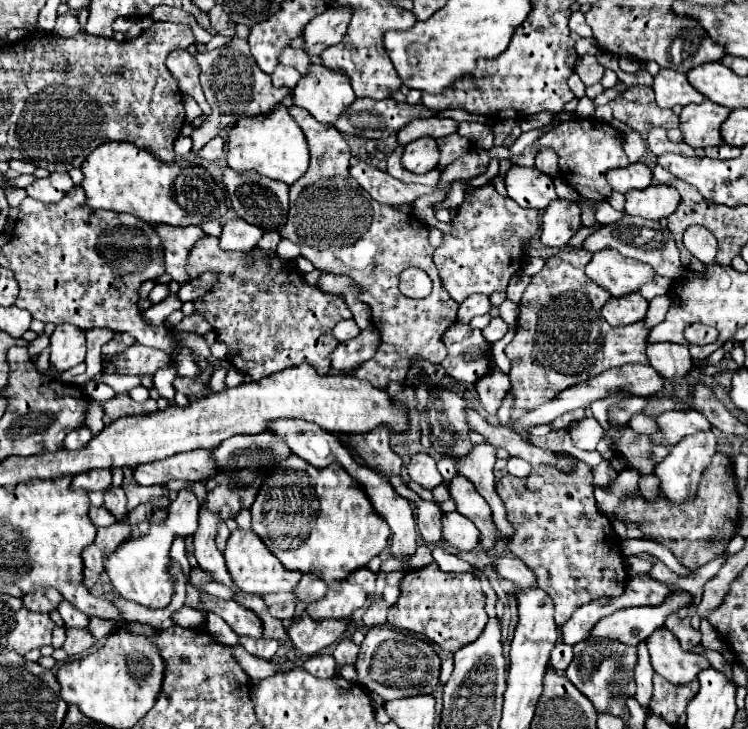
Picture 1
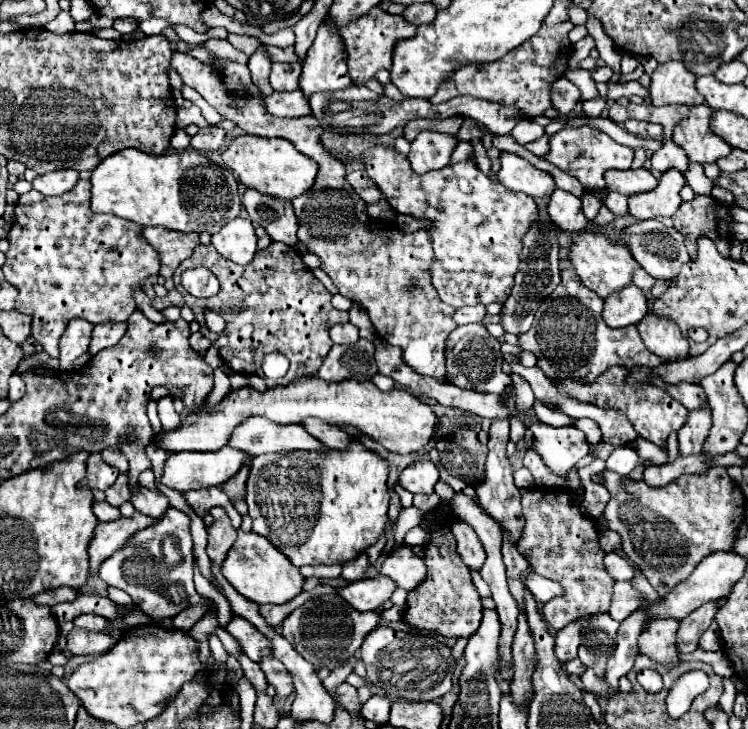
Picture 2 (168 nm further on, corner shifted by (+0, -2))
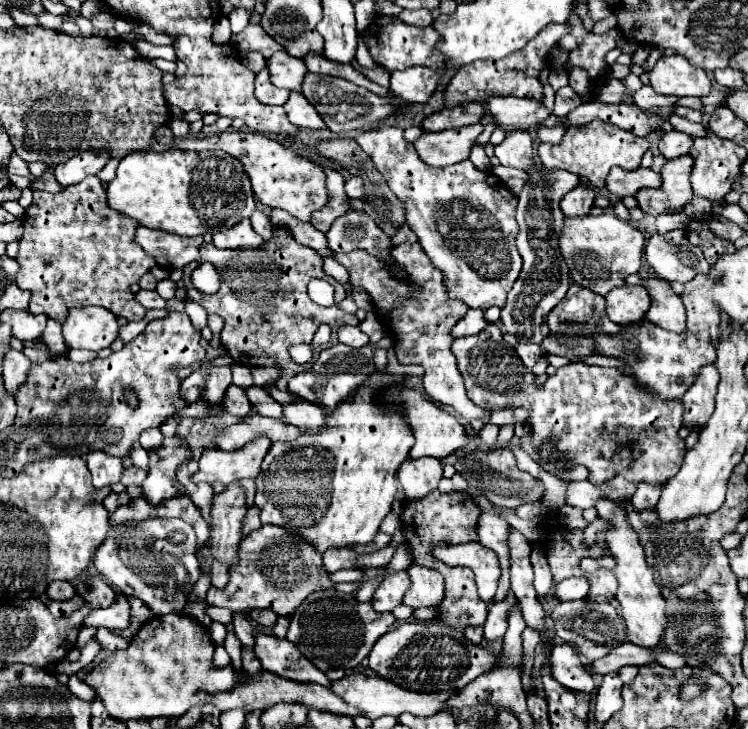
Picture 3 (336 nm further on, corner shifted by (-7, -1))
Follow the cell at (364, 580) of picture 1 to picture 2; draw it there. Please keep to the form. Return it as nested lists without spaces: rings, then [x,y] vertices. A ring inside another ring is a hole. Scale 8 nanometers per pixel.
[[[361,555],[361,559],[357,559],[357,563],[347,563],[347,565],[343,567],[341,577],[343,577],[347,583],[353,583],[353,581],[365,579],[365,577],[367,577],[367,569],[369,569],[367,555]]]

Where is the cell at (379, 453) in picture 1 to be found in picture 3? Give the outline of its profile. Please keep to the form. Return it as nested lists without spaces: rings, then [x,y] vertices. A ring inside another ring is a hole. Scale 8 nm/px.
[[[292,394],[292,402],[282,408],[284,420],[300,428],[302,432],[316,432],[320,430],[320,426],[324,426],[324,412],[320,410],[320,406],[312,406],[310,402],[296,394]]]

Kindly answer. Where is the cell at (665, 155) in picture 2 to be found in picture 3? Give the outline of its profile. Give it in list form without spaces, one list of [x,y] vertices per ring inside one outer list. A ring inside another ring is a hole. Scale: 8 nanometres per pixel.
[[[670,130],[670,132],[664,132],[660,142],[658,142],[658,148],[662,152],[662,156],[666,160],[672,160],[672,158],[678,158],[682,154],[688,154],[690,148],[692,148],[692,138],[684,132],[678,132],[678,130]]]

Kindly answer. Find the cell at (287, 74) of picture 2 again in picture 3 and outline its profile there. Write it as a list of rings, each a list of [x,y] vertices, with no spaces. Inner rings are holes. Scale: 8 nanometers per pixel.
[[[286,52],[272,54],[272,58],[266,60],[266,66],[270,70],[270,82],[286,90],[300,90],[304,74],[308,70],[304,60],[292,58]]]

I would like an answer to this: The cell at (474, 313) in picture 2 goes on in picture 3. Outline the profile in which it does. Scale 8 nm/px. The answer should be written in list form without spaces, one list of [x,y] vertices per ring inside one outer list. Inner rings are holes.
[[[468,310],[468,314],[456,322],[456,326],[452,328],[452,338],[462,338],[462,336],[470,336],[480,332],[486,326],[484,320],[484,312],[482,310]]]

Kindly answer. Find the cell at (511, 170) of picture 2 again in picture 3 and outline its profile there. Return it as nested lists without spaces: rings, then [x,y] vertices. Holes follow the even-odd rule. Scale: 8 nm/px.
[[[512,130],[506,134],[504,142],[494,146],[496,158],[504,166],[520,168],[530,172],[534,168],[534,150],[532,150],[532,136],[526,130]]]

